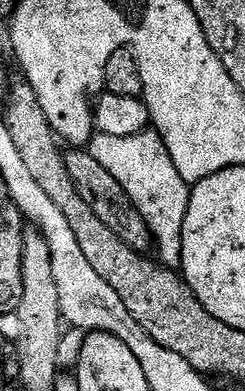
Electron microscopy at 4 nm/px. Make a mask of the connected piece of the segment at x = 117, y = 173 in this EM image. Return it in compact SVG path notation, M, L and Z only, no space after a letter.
M149 129L132 137L110 137L93 134L86 149L126 189L130 201L146 221L154 240L158 259L165 267L179 268L182 261L182 225L186 221L190 184L182 181L170 153L155 130Z

